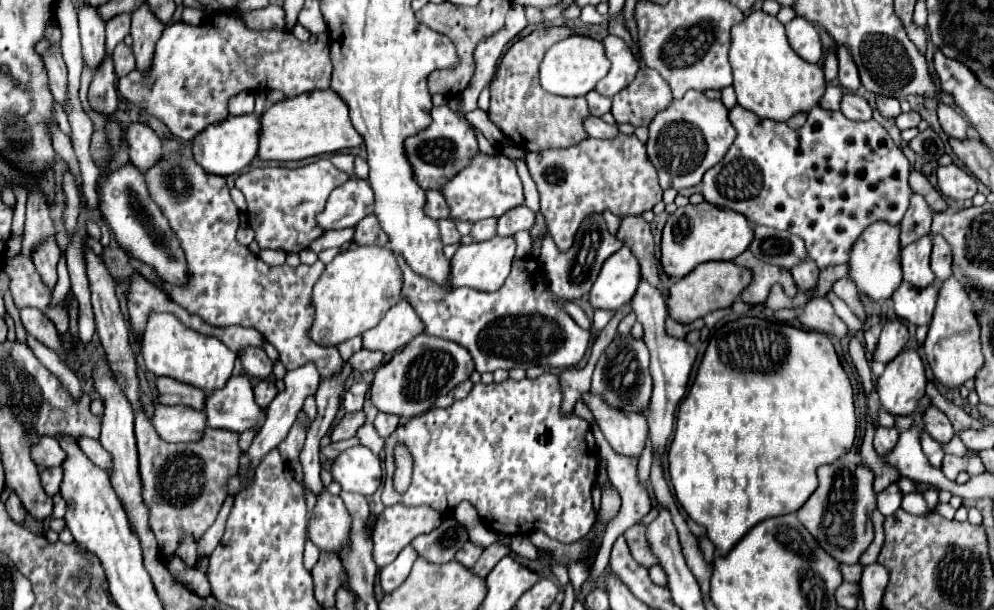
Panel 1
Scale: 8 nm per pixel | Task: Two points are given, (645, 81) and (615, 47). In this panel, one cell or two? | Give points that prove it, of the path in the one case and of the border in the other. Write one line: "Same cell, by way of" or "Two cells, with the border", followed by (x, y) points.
Two cells, with the border (612, 99), (620, 90), (623, 90), (634, 81), (640, 66)

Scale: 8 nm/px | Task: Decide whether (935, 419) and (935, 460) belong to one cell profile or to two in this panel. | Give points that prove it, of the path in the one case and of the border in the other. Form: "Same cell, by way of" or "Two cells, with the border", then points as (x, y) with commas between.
Two cells, with the border (925, 431), (928, 432), (928, 434), (930, 434), (930, 436), (934, 440), (936, 440), (936, 442), (939, 442), (942, 445)

